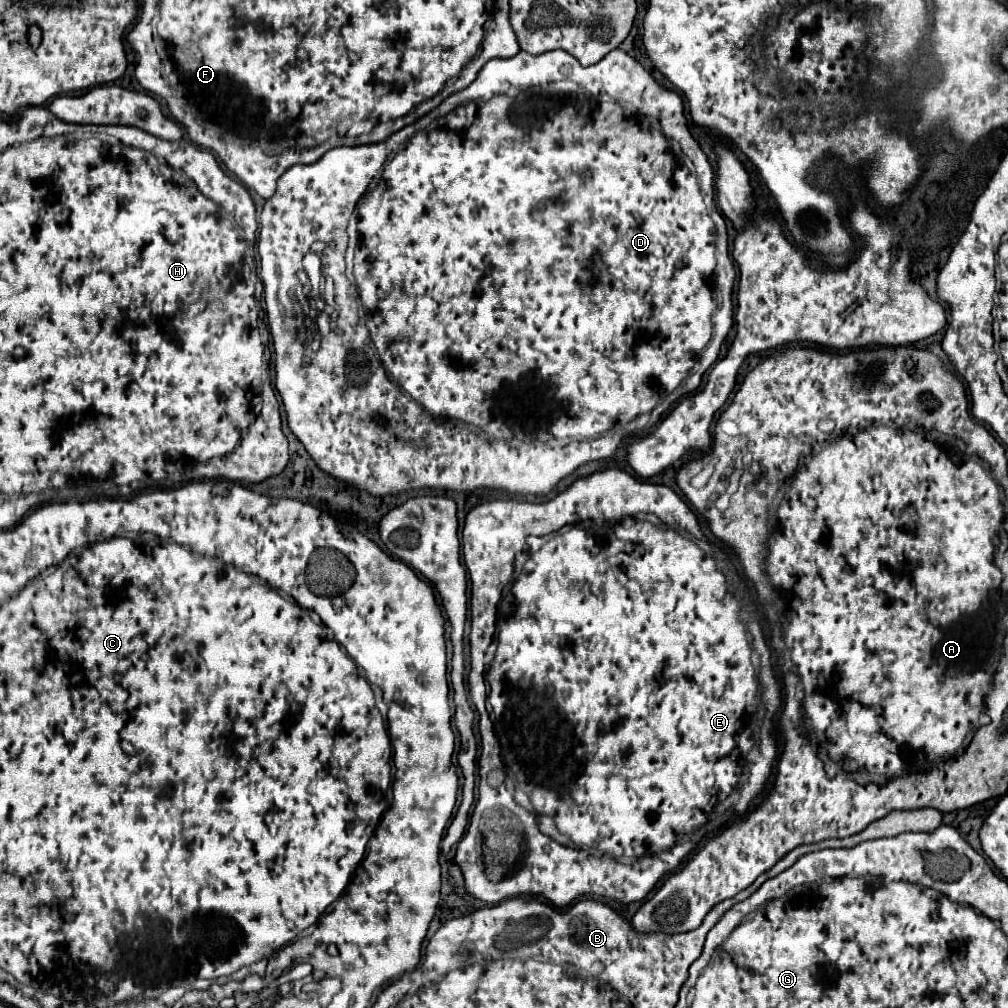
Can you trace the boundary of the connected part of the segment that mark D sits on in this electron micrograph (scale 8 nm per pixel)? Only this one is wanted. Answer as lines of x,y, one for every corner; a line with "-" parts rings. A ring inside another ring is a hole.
617,48
617,50
611,50
611,52
609,52
609,54
607,54
607,56
605,56
605,58
603,58
603,60
599,60
599,62
597,62
597,64
593,64
593,66
587,66
587,68
585,68
585,66
581,66
581,64
579,64
579,62
577,62
577,60
575,60
575,58
573,58
573,56
571,56
571,54
569,54
569,52
565,52
565,50
553,50
553,52
543,52
543,54
539,54
539,56
533,56
533,54
529,54
529,52
519,52
519,54
517,54
517,56
513,56
513,58
505,58
505,60
489,60
489,62
487,62
487,64
485,64
485,66
483,66
483,68
481,68
481,74
477,74
477,80
475,80
475,82
473,82
473,86
469,86
469,90
461,90
461,94
453,94
453,98
447,98
447,100
445,100
445,102
443,102
443,104
441,104
441,106
439,106
439,108
435,108
435,110
433,110
433,112
429,112
429,114
427,114
427,116
423,116
423,118
421,118
421,120
417,120
417,122
415,122
415,124
411,124
411,126
405,126
405,128
403,128
403,130
399,130
399,132
395,132
395,134
391,134
391,136
389,136
389,138
387,138
387,140
383,140
383,142
375,142
375,144
363,144
363,146
353,146
353,148
337,148
337,150
329,150
329,152
325,152
325,154
323,154
323,156
321,156
321,160
317,160
317,162
315,162
315,164
313,164
313,166
293,166
293,168
289,168
289,170
287,170
287,172
285,172
285,174
283,174
283,176
281,176
281,178
279,178
279,182
277,182
277,192
275,192
275,196
273,196
273,198
269,198
269,200
267,200
267,202
265,202
265,206
263,206
263,212
261,212
261,220
259,220
259,224
261,224
261,228
259,228
259,239
258,239
258,241
257,241
257,250
259,250
259,256
261,256
261,280
263,280
263,288
265,288
265,308
267,308
267,320
269,320
269,328
271,328
271,336
273,336
273,348
275,348
275,384
277,384
277,390
279,390
279,394
281,394
281,400
283,400
283,404
285,404
285,412
287,412
287,420
289,420
289,428
291,428
291,432
293,432
293,434
295,434
295,436
297,436
297,438
299,438
299,440
301,440
301,442
303,442
303,446
305,446
305,448
307,448
307,452
309,452
309,454
311,454
311,456
313,456
313,460
315,460
315,462
317,462
317,466
319,466
319,468
321,468
321,470
325,470
325,472
327,472
327,474
331,474
331,476
335,476
335,478
339,478
339,480
343,480
343,482
349,482
349,484
353,484
353,486
359,486
359,488
365,488
365,490
367,490
367,492
371,492
371,494
375,494
375,496
385,496
385,494
393,494
393,492
401,492
401,490
409,490
409,488
443,488
443,490
465,490
465,492
473,492
473,490
477,490
477,488
489,488
489,486
491,486
491,488
503,488
503,490
509,490
509,492
521,492
521,494
547,494
547,492
549,492
549,490
551,490
551,488
553,488
553,486
555,486
555,484
557,484
557,482
559,482
559,480
561,480
561,478
563,478
563,476
567,476
567,474
571,474
571,472
573,472
573,470
577,470
577,468
579,468
579,466
581,466
581,464
585,464
585,462
591,462
591,460
601,460
601,458
607,458
607,456
611,456
611,454
613,454
613,452
615,452
615,450
617,450
617,446
619,446
619,442
622,442
622,440
623,440
623,439
624,439
624,438
625,438
625,437
627,437
627,436
629,436
629,437
637,437
637,436
640,436
640,435
641,435
641,434
642,434
642,433
643,433
643,432
644,432
644,431
645,431
645,433
646,433
646,432
648,432
648,430
649,430
649,426
653,426
653,424
655,424
655,422
657,422
657,420
659,420
659,416
661,416
661,414
665,414
665,412
667,412
667,410
669,410
669,406
671,406
671,404
673,404
673,402
675,402
675,400
677,400
677,398
679,398
679,396
683,396
683,394
689,394
689,392
693,392
693,390
697,390
697,386
699,386
699,384
701,384
701,378
703,378
703,374
705,374
705,370
707,370
707,368
709,368
709,366
711,366
711,364
713,364
713,362
715,362
715,360
717,360
717,356
719,356
719,346
721,346
721,342
723,342
723,340
725,340
725,336
727,336
727,332
729,332
729,330
731,330
731,324
733,324
733,302
731,302
731,292
733,292
733,284
735,284
735,268
733,268
733,260
731,260
731,256
729,256
729,248
727,248
727,230
725,230
725,218
723,218
723,216
721,216
721,214
719,214
719,210
717,210
717,206
715,206
715,190
713,190
713,168
711,168
711,164
709,164
709,160
707,160
707,156
705,156
705,154
703,154
703,150
701,150
701,148
699,148
699,144
697,144
697,142
695,142
695,138
693,138
693,136
691,136
691,132
689,132
689,126
687,126
687,118
685,118
685,114
683,114
683,100
681,100
681,96
679,96
679,94
677,94
677,92
671,92
671,90
667,90
667,88
665,88
665,86
661,86
661,84
659,84
659,82
657,82
657,80
655,80
655,78
653,78
653,76
651,76
651,74
649,74
649,72
647,72
647,70
645,70
645,68
643,68
643,66
641,66
641,64
639,64
639,62
637,62
637,60
635,60
635,58
631,58
631,56
629,56
629,54
625,54
625,52
623,52
623,50
619,50
619,48
-
537,87
538,87
538,94
533,94
533,92
529,92
529,91
530,91
530,90
532,90
532,89
535,89
535,88
537,88
-
369,182
371,182
371,190
369,190
369,192
367,192
367,196
365,196
365,198
363,198
363,200
361,200
361,206
359,206
359,214
357,214
357,230
359,230
359,246
357,246
357,252
355,252
355,268
353,268
353,270
355,270
355,278
357,278
357,288
359,288
359,298
361,298
361,304
363,304
363,308
365,308
365,314
367,314
367,316
365,316
365,318
367,318
367,326
369,326
369,332
371,332
371,340
373,340
373,344
375,344
375,346
377,346
377,352
379,352
379,356
381,356
381,360
379,360
379,358
377,358
377,352
375,352
375,350
373,350
373,346
371,346
371,342
369,342
369,338
367,338
367,340
365,340
365,342
357,342
357,338
355,338
355,336
357,336
357,324
359,324
359,298
357,298
357,288
355,288
355,286
353,286
353,284
351,284
351,282
349,282
349,280
343,280
343,278
345,278
345,276
343,276
343,272
337,272
337,282
335,282
335,304
337,304
337,306
335,306
335,312
333,312
333,316
331,316
331,318
329,318
329,324
331,324
331,332
329,332
329,336
331,336
331,338
321,338
321,336
319,336
319,334
315,334
315,332
307,332
307,326
305,326
305,324
307,324
307,322
305,322
305,320
301,320
301,318
305,318
305,310
301,310
301,302
299,302
299,300
301,300
301,295
304,295
304,294
303,294
303,291
302,291
302,286
301,286
301,285
300,285
300,283
299,283
299,281
298,281
298,279
297,279
297,272
299,272
299,270
301,270
301,260
303,260
303,256
305,256
305,254
307,254
307,252
309,252
309,248
311,248
311,244
313,244
313,242
315,242
315,240
323,240
323,242
325,242
325,252
323,252
323,254
325,254
325,258
327,258
327,262
329,262
329,270
345,270
345,250
347,250
347,222
349,222
349,216
351,216
351,214
353,214
353,210
355,210
355,204
357,204
357,202
359,202
359,198
361,198
361,196
363,196
363,192
365,192
365,190
367,190
367,186
369,186
-
533,270
537,270
537,294
535,294
535,292
533,292
-
299,340
301,340
301,342
303,342
303,344
305,344
305,354
307,354
307,356
309,356
309,358
311,358
311,360
303,360
303,352
299,352
299,350
303,350
303,346
301,346
301,342
299,342
-
381,362
383,362
383,366
385,366
385,368
387,368
387,370
389,370
389,374
391,374
391,378
393,378
393,380
395,380
395,382
397,382
397,384
399,384
399,386
401,386
401,388
403,388
403,390
405,390
405,392
407,392
407,394
405,394
405,392
403,392
403,390
401,390
401,388
399,388
399,386
397,386
397,384
395,384
395,382
391,382
391,380
389,380
389,376
387,376
387,372
385,372
385,368
383,368
383,366
381,366
-
515,420
525,420
525,422
527,422
527,420
543,420
543,424
541,424
541,428
545,428
545,430
547,430
547,428
549,428
549,430
553,430
553,434
555,434
555,438
557,438
557,442
555,442
555,440
549,440
549,442
541,442
541,440
537,440
537,438
533,438
533,440
527,440
527,438
525,438
525,436
519,436
519,434
515,434
-
635,422
639,422
639,425
638,425
638,426
639,426
639,431
638,431
638,432
636,432
636,427
635,427
635,429
632,429
632,430
631,430
631,429
627,429
627,428
631,428
631,426
633,426
633,424
635,424

